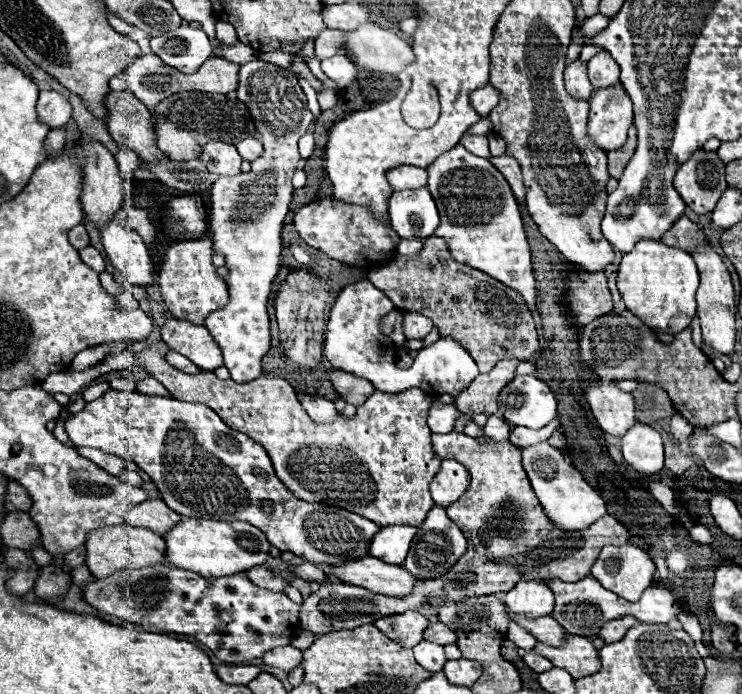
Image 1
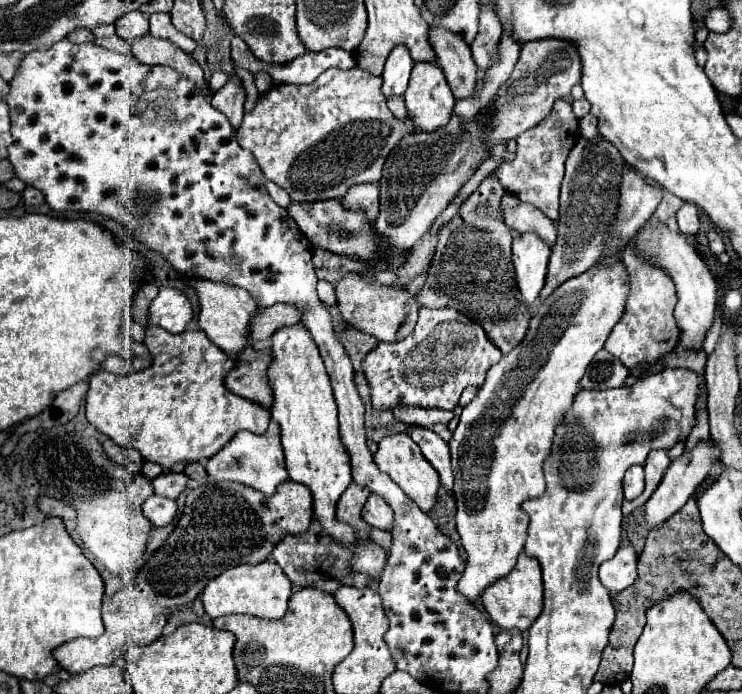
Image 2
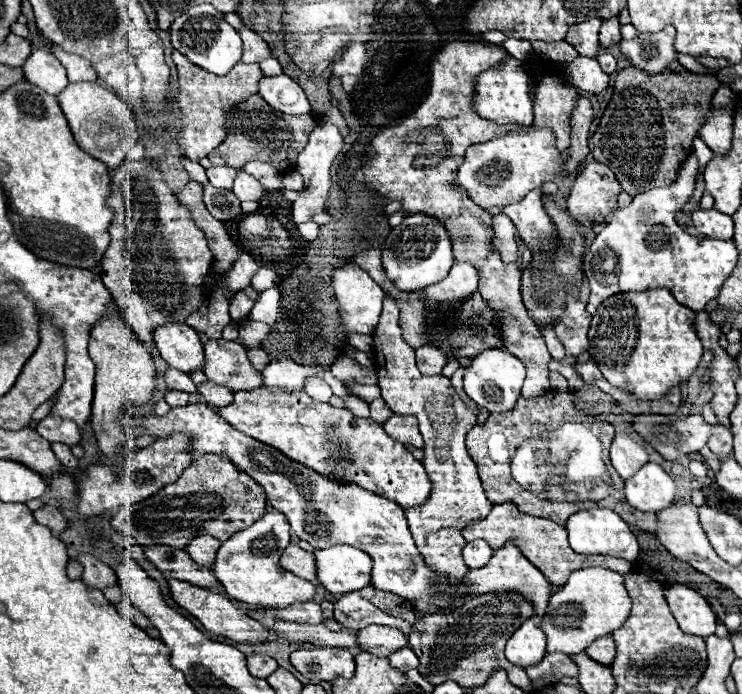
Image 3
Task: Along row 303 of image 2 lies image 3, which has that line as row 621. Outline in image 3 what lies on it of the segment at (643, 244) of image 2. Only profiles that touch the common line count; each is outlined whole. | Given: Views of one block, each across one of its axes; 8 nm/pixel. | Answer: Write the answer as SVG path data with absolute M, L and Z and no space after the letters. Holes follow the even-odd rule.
M682 584L664 590L670 610L686 634L708 638L714 634L718 622L704 598L688 598L688 588Z

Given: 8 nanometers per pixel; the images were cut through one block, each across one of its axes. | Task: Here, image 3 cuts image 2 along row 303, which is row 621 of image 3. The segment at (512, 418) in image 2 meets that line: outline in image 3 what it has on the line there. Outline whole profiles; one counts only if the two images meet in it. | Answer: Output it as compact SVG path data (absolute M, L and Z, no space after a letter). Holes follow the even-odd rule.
M582 568L570 574L570 580L552 594L546 616L540 620L540 628L548 638L548 652L574 654L584 652L598 636L606 636L620 628L630 616L630 596L624 586L624 576L602 568Z

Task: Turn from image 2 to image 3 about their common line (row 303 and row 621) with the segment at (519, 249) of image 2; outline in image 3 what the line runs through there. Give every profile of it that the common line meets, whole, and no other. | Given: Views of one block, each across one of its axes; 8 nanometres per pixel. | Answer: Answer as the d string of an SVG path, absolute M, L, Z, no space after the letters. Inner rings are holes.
M532 618L522 622L522 626L510 636L506 644L506 658L512 664L526 668L526 664L538 664L546 654L546 634Z

